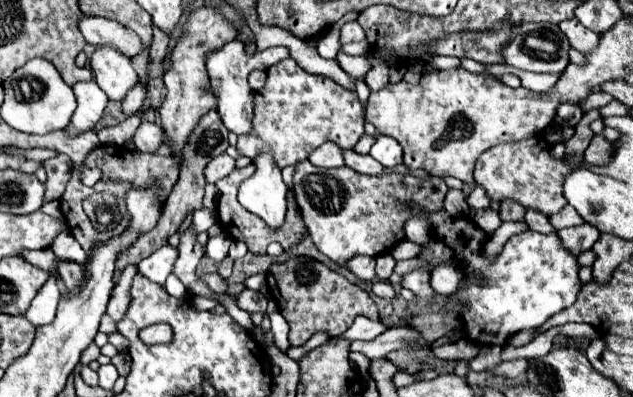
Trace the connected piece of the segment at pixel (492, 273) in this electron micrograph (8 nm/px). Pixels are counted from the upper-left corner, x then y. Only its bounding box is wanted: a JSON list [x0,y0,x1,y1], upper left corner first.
[402,205,580,345]

